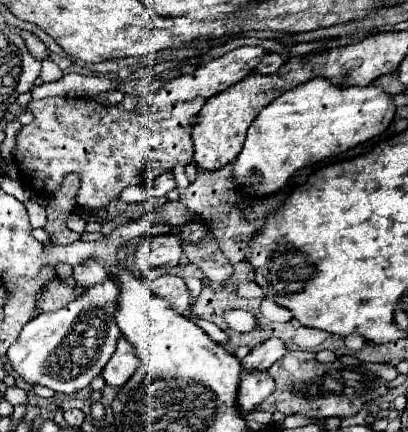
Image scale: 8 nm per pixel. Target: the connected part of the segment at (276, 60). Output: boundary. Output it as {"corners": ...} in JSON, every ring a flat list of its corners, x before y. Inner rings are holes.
{"corners":[[268,53,268,55,264,55,264,59,260,59,260,63,256,65,256,73,262,73,262,75,276,73,282,63,284,63,282,55,278,55,278,53]]}

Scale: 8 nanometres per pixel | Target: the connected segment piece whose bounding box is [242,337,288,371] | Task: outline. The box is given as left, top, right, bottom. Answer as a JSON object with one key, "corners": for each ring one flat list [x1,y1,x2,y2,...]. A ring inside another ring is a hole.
{"corners":[[270,337,268,341,264,341,262,345,254,347,250,351,250,355,242,361,242,365,246,369,258,369,258,371,266,371,268,367,272,367,272,363,280,361,286,355,286,345,282,339,278,337]]}

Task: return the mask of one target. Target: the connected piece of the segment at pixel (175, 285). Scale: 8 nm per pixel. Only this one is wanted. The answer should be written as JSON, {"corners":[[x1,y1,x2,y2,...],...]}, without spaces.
{"corners":[[160,275,150,283,150,287,156,295,160,295,162,299,168,299,168,303,172,303,172,309,176,309,178,313,184,313,186,307,190,305,188,287,180,277]]}

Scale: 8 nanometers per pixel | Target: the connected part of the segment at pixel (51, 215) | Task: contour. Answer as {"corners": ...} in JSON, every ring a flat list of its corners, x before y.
{"corners":[[70,173,64,177,60,191,56,191,50,197,50,203,46,207,48,223,44,227,52,237,52,241,48,245,68,245,80,239,78,233,70,231,66,227,66,219,70,217,70,213,74,209,74,197,76,197,78,189,80,189,80,179,78,179,78,175]]}

